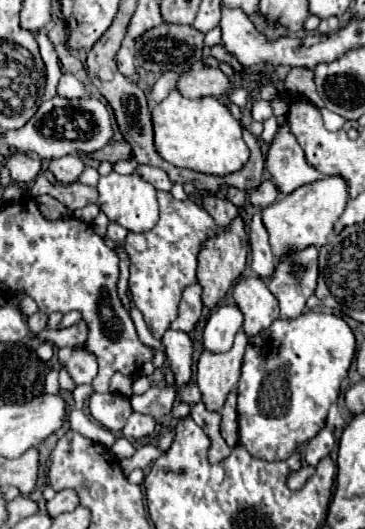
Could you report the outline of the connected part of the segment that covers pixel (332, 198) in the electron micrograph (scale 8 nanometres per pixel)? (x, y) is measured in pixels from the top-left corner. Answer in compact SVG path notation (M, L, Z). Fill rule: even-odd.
M325 176L313 184L305 184L285 198L263 208L263 226L269 234L269 244L275 254L275 260L285 258L285 254L305 250L309 246L321 248L333 234L333 226L337 218L343 214L349 200L347 182L341 176Z

